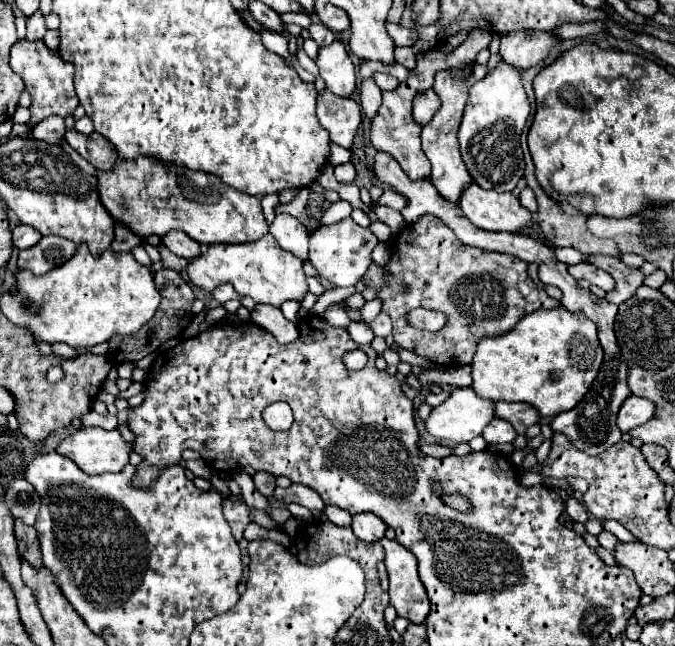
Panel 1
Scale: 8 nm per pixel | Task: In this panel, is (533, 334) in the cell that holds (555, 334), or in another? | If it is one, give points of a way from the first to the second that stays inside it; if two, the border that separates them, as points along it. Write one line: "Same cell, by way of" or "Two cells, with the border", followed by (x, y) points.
Same cell, by way of (544, 337)

